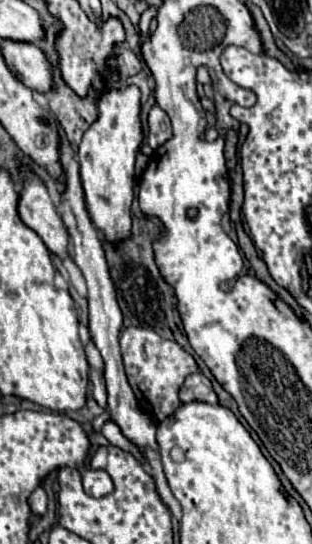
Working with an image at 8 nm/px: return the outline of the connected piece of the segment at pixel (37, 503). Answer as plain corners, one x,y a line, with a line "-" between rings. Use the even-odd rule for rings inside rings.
37,487
31,497
29,497
29,505
31,505
31,511
35,515
43,515
47,511
47,493
43,487

